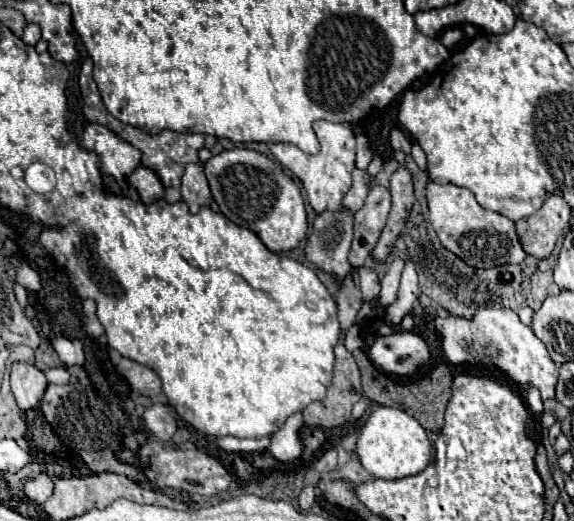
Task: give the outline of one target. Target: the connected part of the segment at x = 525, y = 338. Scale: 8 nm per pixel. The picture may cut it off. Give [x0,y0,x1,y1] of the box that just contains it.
[434,309,558,399]

